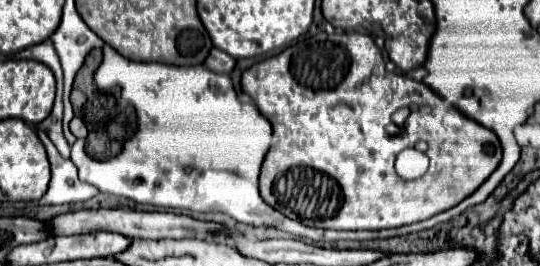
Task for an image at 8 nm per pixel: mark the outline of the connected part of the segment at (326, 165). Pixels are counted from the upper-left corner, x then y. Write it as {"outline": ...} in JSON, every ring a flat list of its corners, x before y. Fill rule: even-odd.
{"outline":[[324,31,316,33,314,37,308,37,308,39,302,39,290,47,286,47,282,53,270,57,270,59,264,59,260,63,254,63,250,69,246,69,242,73,242,91,248,93,252,97,252,101,256,103,256,107,264,113,264,117,270,121,272,125,272,131,274,131,274,137,272,137,272,145,264,157,264,163,262,163,262,171,260,171,260,179,258,179,258,189,260,189,260,197,272,207,272,209,278,209,282,215,294,219,294,221,302,221,302,225,308,225,308,227,318,227,318,229,390,229,390,227,402,227,402,225,410,225,410,223,416,223,416,221,424,221,428,217,434,217,454,205,458,205,464,197,468,197,470,193,474,193,478,189,478,185,482,185,482,181,488,179,488,175,498,167,500,159,502,159,502,147,500,147,500,141,498,137,470,121,468,117,464,117,458,109,450,107,446,101,442,101,442,97,438,97,430,87,426,87,424,83,420,81,414,81,406,75,396,75,396,73,388,73,386,67,384,67,384,59,382,59,382,53,378,49,378,45,374,43,374,39,366,33,334,33,334,35,328,35],[398,109,410,109,410,115,408,119,404,121,402,125,402,133,400,135,388,135,386,133,386,125,392,121,392,115,398,111],[418,141,426,141,428,143,428,159,430,159,430,167,428,171,418,177,418,179,402,179,396,169,394,169,394,161,396,161,396,155,402,151,402,149,408,149,408,147,414,147]]}

